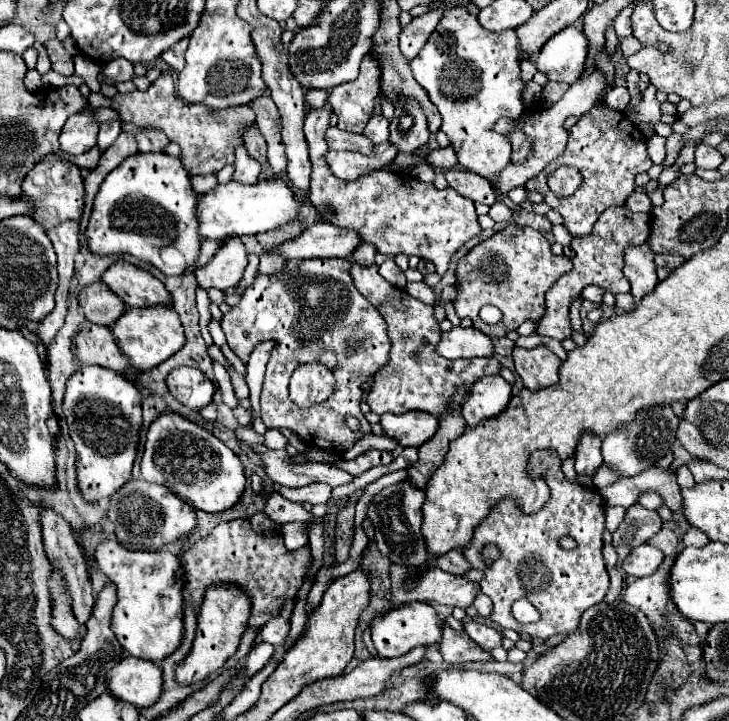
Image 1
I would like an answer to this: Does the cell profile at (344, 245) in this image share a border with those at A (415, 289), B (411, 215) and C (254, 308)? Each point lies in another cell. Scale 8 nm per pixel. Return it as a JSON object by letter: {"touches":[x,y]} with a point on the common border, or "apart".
{"A":"apart","B":{"touches":[347,229]},"C":{"touches":[318,257]}}

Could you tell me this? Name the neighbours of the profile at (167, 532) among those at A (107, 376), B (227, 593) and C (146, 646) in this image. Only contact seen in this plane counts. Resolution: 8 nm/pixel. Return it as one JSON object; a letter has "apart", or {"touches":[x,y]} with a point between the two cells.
{"A":{"touches":[120,486]},"B":"apart","C":{"touches":[119,541]}}

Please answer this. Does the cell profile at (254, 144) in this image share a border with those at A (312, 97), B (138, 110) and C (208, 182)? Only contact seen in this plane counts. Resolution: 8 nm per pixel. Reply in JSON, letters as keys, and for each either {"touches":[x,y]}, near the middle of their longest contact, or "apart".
{"A":"apart","B":{"touches":[243,129]},"C":"apart"}

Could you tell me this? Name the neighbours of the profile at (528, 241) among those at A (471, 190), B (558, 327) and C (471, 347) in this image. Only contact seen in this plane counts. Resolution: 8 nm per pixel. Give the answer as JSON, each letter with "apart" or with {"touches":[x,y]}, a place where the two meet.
{"A":"apart","B":{"touches":[549,289]},"C":{"touches":[481,331]}}

